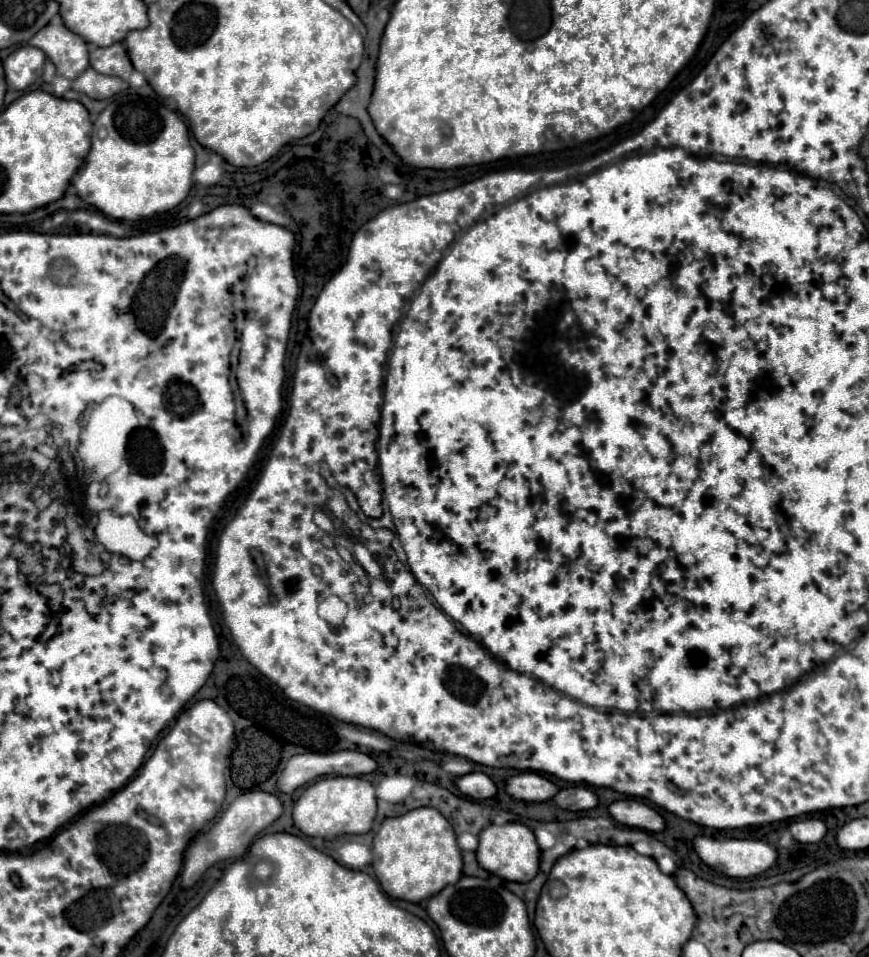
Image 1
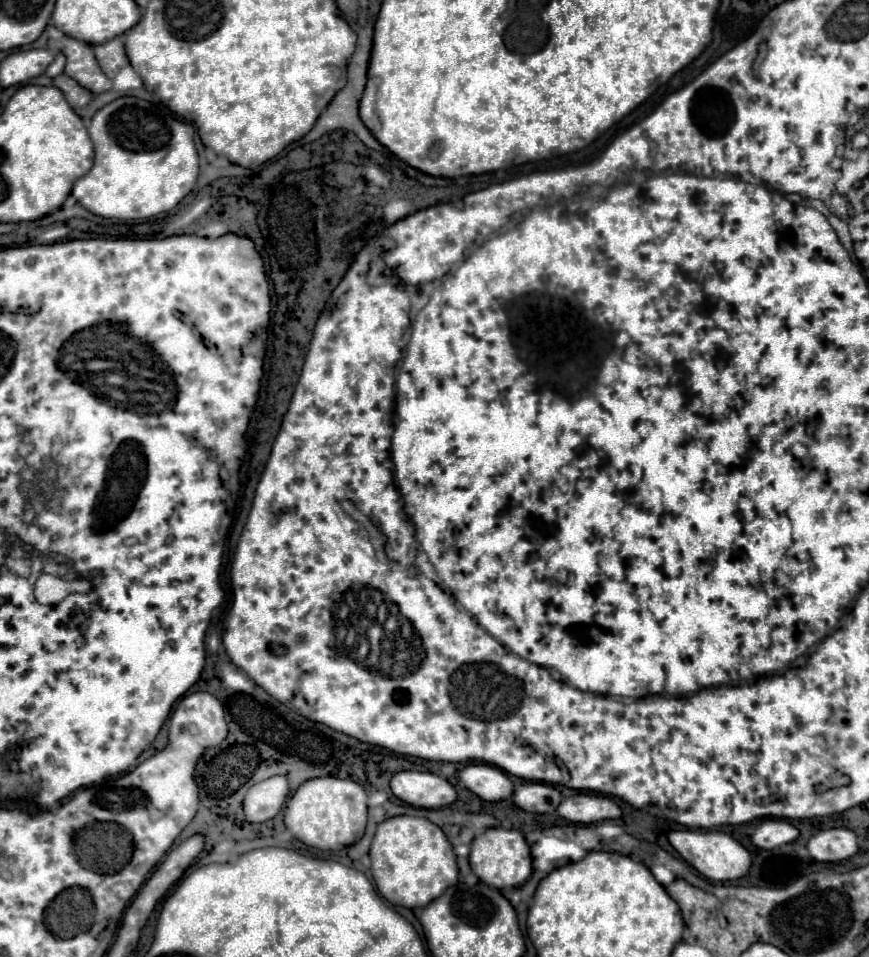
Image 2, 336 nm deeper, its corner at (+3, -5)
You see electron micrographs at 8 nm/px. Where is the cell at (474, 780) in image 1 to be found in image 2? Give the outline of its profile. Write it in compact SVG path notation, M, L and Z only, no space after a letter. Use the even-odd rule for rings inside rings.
M400 771L390 779L390 789L404 803L422 809L440 809L456 801L454 787L434 773Z

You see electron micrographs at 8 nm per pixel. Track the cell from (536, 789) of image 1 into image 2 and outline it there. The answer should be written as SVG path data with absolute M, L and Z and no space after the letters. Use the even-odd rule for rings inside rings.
M470 763L458 771L458 781L466 789L476 793L484 801L508 799L512 793L512 781L500 769L484 763Z

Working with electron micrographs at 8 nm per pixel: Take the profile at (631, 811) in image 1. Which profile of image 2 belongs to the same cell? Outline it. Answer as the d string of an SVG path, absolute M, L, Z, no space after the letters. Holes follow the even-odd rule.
M580 793L580 795L566 797L562 805L558 805L556 813L566 821L592 825L606 819L618 819L622 815L622 809L608 797Z

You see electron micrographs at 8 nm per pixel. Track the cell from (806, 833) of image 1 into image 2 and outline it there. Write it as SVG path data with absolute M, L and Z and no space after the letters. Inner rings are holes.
M764 819L752 833L752 843L760 849L774 849L792 843L798 837L798 829L784 819Z

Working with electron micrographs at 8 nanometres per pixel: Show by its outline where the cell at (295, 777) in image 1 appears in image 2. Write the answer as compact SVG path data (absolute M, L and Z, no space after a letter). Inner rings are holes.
M270 777L252 785L244 797L244 819L248 823L264 823L272 819L288 797L286 777Z

